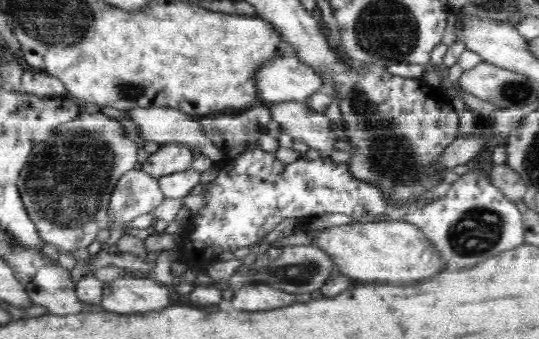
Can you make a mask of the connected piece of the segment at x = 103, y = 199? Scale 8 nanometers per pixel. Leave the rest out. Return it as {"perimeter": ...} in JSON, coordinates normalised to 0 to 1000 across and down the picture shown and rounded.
{"perimeter":[[[152,327],[141,351],[108,375],[100,398],[71,422],[54,460],[50,487],[41,499],[32,555],[45,614],[65,658],[76,702],[104,723],[111,740],[141,740],[163,729],[176,708],[182,681],[199,670],[212,549],[226,516],[256,487],[254,454],[254,422],[234,398],[223,360],[187,327]]]}

